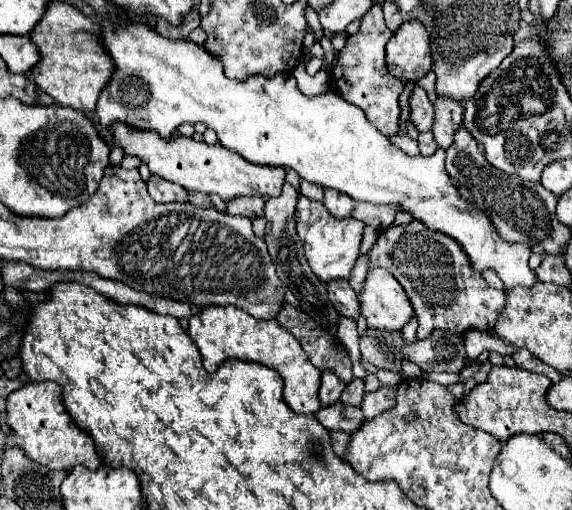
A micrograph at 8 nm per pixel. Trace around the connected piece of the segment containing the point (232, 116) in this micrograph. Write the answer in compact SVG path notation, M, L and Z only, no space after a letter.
M104 20L100 24L100 30L102 46L116 66L108 86L102 90L96 104L96 114L102 126L110 126L118 120L132 128L156 130L160 132L160 136L166 138L182 122L204 122L218 134L222 146L234 150L252 164L290 166L300 174L300 178L312 184L340 190L352 200L364 200L374 204L400 204L404 210L412 212L416 220L422 220L428 228L436 228L452 236L458 244L462 244L476 270L482 272L486 268L494 268L502 278L506 290L512 290L514 286L532 286L536 282L536 274L528 266L530 246L504 242L496 234L488 216L460 198L458 188L452 184L444 168L446 152L442 148L438 148L436 154L430 158L408 156L400 148L396 148L386 136L382 136L360 108L348 104L332 90L326 90L318 96L306 96L300 92L296 78L286 72L280 72L272 78L250 76L248 80L230 80L224 76L220 56L208 52L204 46L190 40L168 40L160 36L148 20Z

